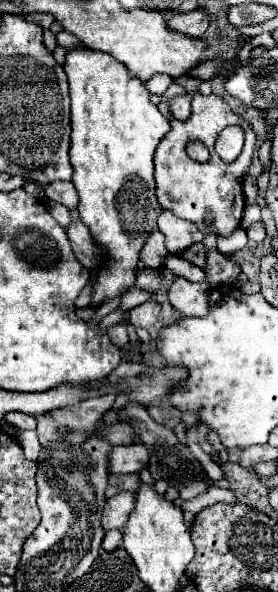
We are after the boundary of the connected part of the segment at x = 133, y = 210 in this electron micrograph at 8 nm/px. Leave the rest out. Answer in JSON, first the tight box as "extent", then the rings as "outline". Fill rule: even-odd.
{"extent":[63,47,169,305],"outline":[[[77,47],[73,51],[67,51],[65,55],[65,63],[63,63],[63,71],[67,75],[69,81],[69,93],[71,93],[71,149],[69,149],[69,157],[71,157],[71,165],[73,165],[73,185],[79,191],[79,217],[81,221],[89,227],[91,235],[95,237],[95,241],[109,253],[109,259],[113,259],[113,265],[109,265],[109,269],[101,269],[97,271],[97,283],[95,283],[95,291],[93,291],[93,305],[99,305],[103,299],[107,297],[115,297],[121,293],[121,289],[125,289],[125,285],[133,285],[133,269],[139,263],[139,253],[147,241],[147,237],[151,235],[153,229],[157,229],[157,215],[161,211],[161,205],[157,203],[157,195],[155,195],[155,179],[153,179],[153,155],[155,149],[161,141],[161,137],[169,131],[169,121],[167,117],[157,109],[157,105],[151,103],[151,93],[145,87],[145,81],[141,81],[139,77],[133,77],[129,73],[129,69],[119,63],[115,57],[109,57],[107,53],[95,53],[83,47]]]}

